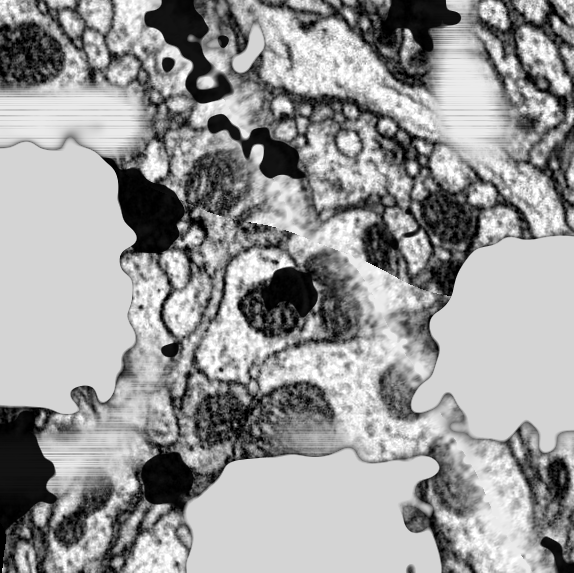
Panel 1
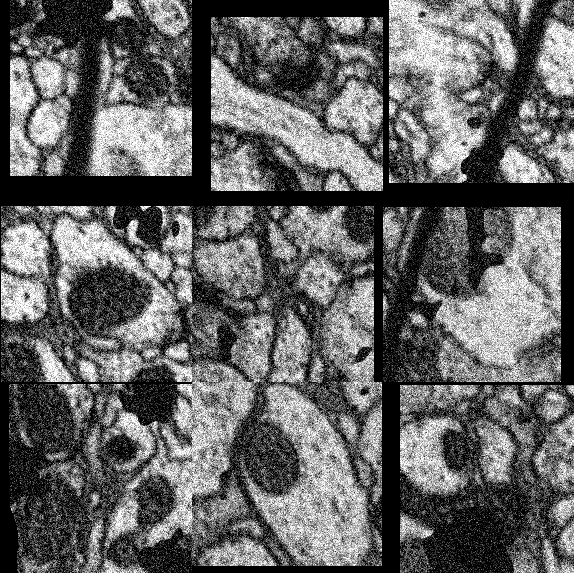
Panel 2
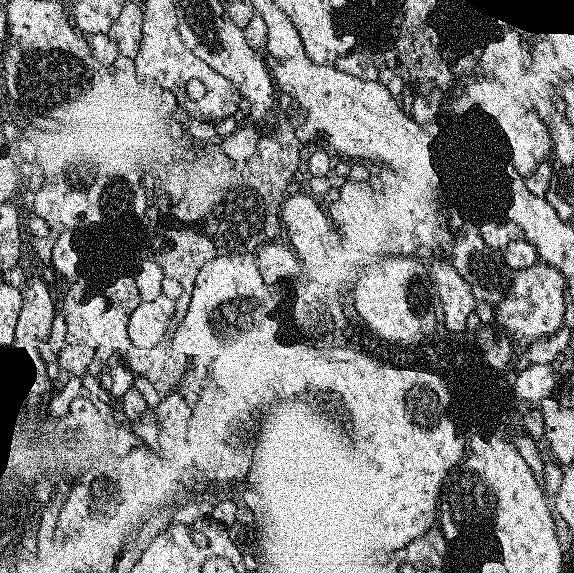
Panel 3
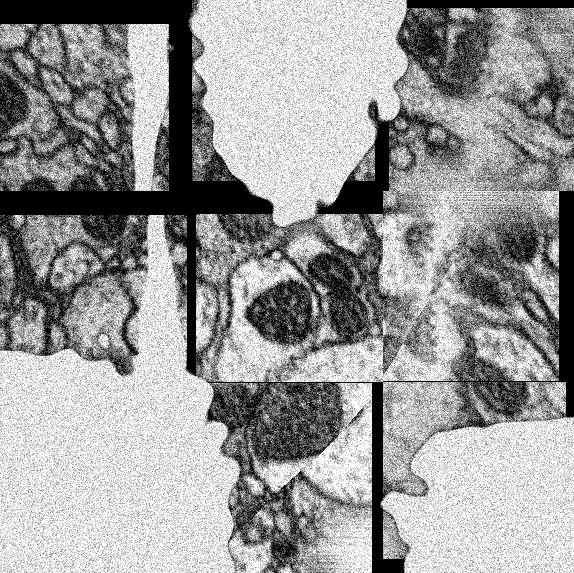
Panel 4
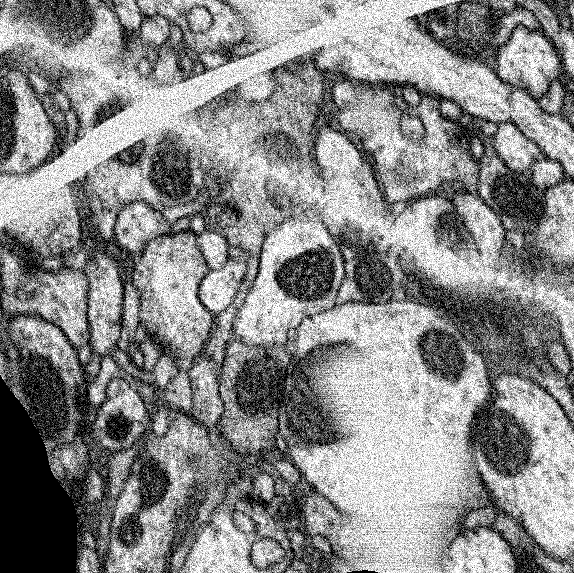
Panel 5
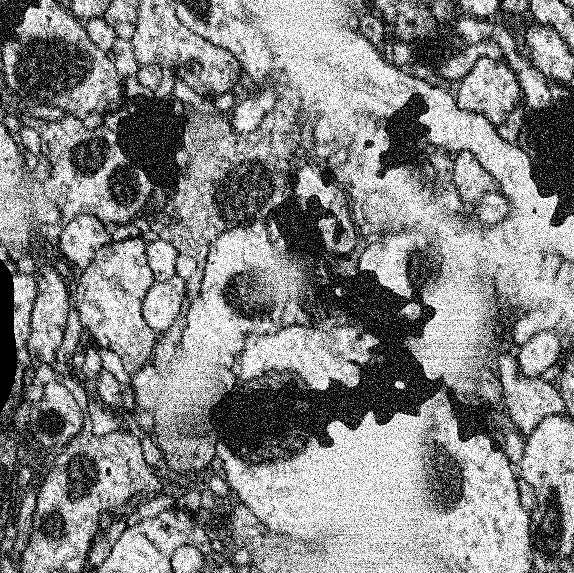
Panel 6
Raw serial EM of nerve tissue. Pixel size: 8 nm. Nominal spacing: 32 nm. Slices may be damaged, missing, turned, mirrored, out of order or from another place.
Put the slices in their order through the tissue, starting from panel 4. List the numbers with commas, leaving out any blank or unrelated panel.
4, 1, 5, 3, 6, 2

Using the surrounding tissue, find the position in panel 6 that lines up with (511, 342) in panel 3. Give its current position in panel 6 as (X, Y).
(514, 308)

